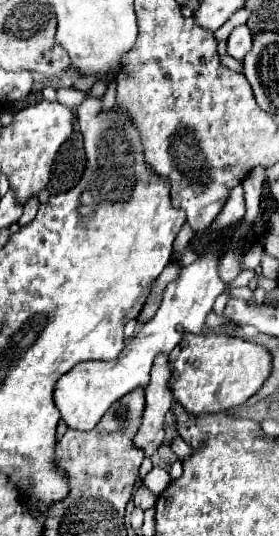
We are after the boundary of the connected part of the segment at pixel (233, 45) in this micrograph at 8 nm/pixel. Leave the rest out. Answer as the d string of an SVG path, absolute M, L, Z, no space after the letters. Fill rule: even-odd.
M246 25L236 27L232 31L232 35L228 37L228 55L238 59L238 61L242 61L244 55L248 53L248 49L252 47L252 43L250 43L252 39L250 37L252 37L252 33L250 33L250 29Z

